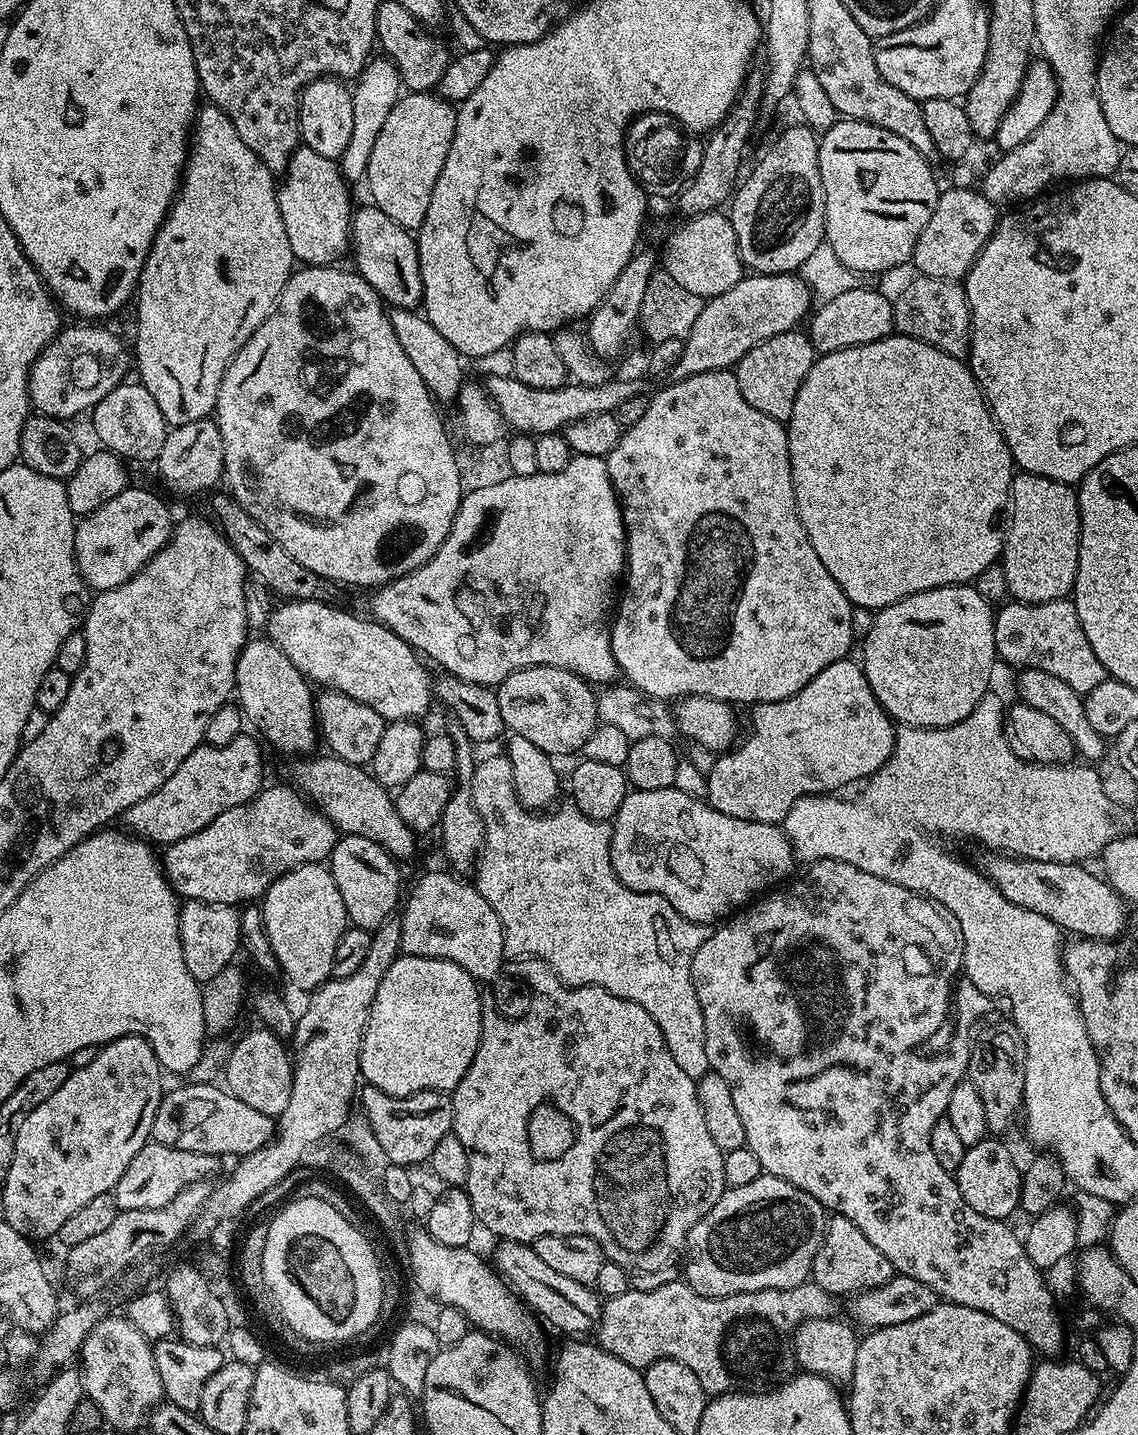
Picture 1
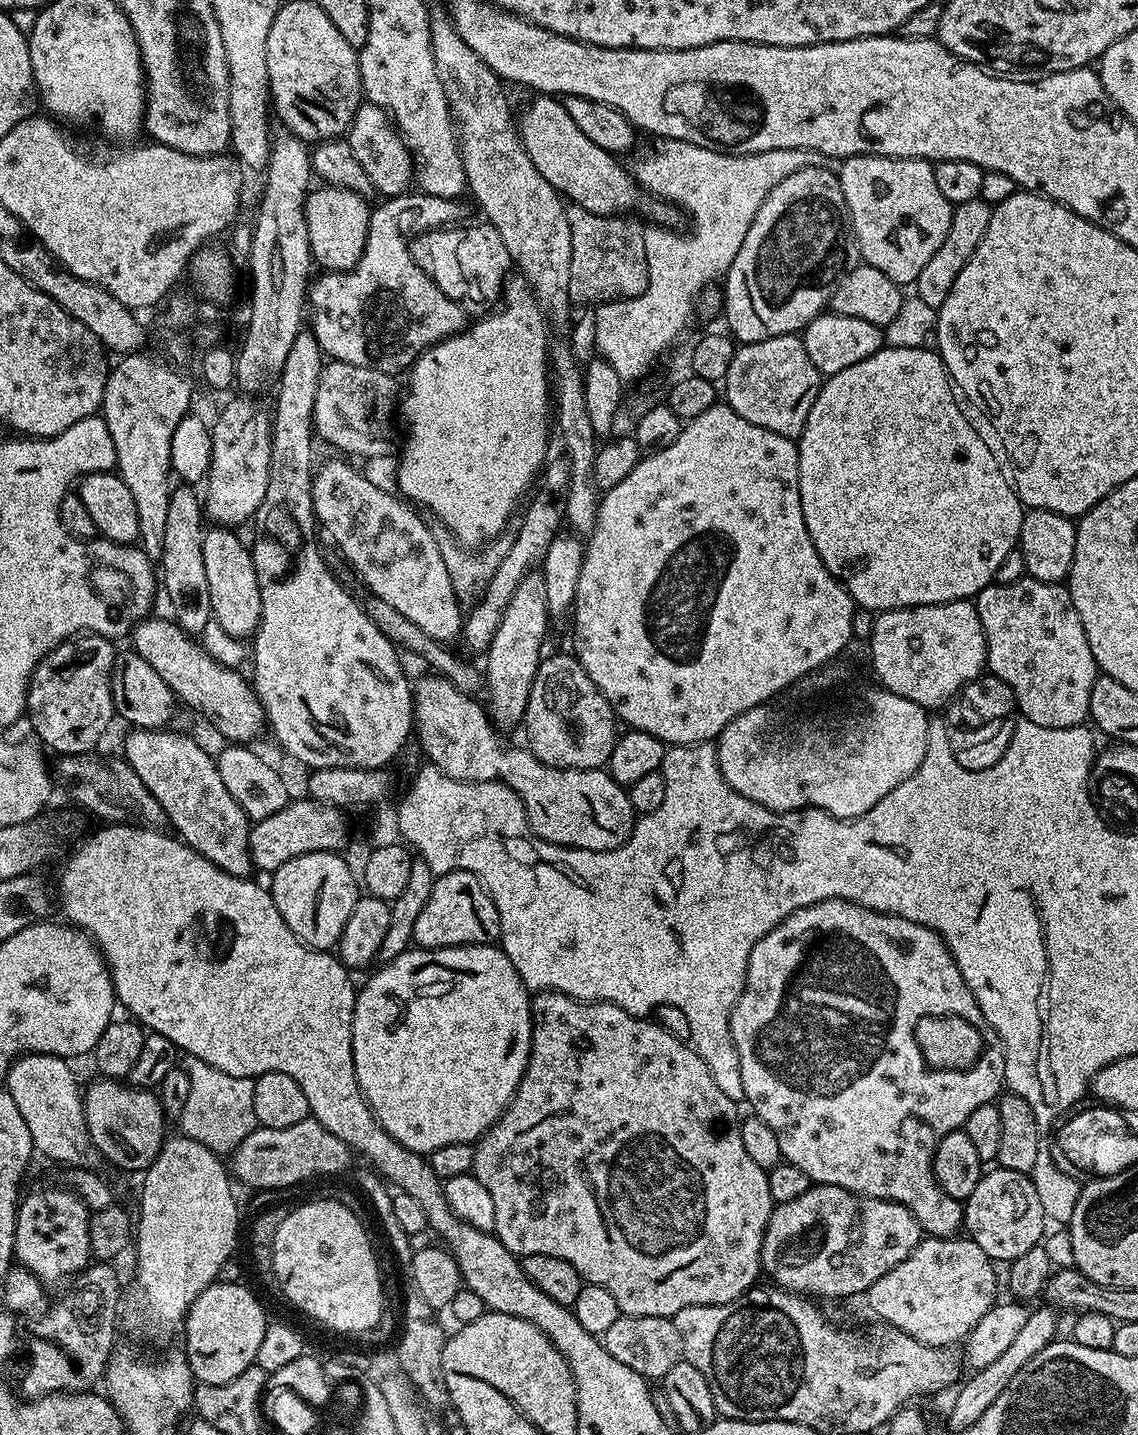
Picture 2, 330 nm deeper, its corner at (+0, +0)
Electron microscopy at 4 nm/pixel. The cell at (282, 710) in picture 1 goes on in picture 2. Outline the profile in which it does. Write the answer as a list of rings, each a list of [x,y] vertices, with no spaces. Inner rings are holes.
[[[212,526],[205,531],[202,542],[202,562],[206,562],[206,586],[210,586],[210,606],[215,627],[228,635],[248,638],[260,625],[262,594],[258,590],[258,574],[254,570],[252,553],[228,526]]]

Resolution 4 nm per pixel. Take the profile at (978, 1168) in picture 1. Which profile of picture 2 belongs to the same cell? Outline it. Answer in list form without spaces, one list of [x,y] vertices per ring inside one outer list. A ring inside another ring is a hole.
[[[993,1167],[993,1172],[985,1171],[980,1177],[974,1194],[963,1201],[963,1231],[992,1261],[1011,1262],[1022,1258],[1026,1250],[1037,1247],[1046,1235],[1046,1217],[1042,1202],[1038,1202],[1038,1190],[1034,1190],[1031,1175],[1015,1172],[1009,1168]]]

